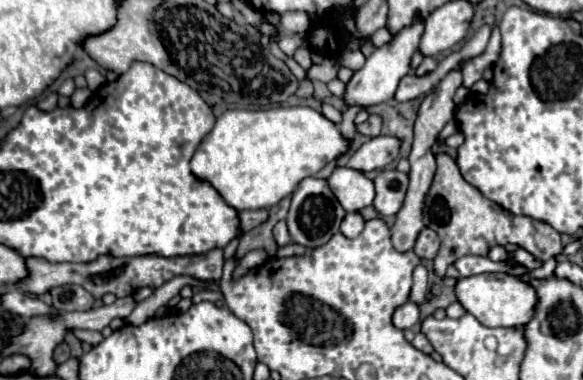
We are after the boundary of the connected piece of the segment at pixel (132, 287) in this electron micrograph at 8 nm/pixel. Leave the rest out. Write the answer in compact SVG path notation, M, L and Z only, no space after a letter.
M212 250L206 256L190 256L190 258L162 258L162 256L136 256L136 258L112 258L112 256L100 256L94 262L86 264L74 264L74 262L62 262L52 264L42 258L28 258L26 260L30 276L18 284L18 288L30 292L30 294L42 294L54 286L62 284L80 284L84 286L94 298L102 298L106 292L112 292L116 298L132 296L138 288L160 288L164 282L172 280L174 276L188 274L198 280L220 280L222 276L222 264L224 256L222 250Z

